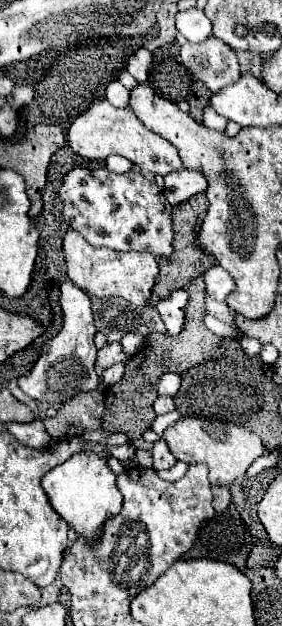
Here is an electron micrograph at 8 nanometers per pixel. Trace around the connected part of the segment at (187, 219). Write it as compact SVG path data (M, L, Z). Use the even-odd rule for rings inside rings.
M193 196L191 200L173 208L173 232L175 232L173 254L169 258L159 258L157 260L161 274L157 276L157 282L155 282L153 290L185 288L191 280L195 280L197 276L203 276L205 270L215 264L215 260L207 252L203 252L203 248L199 248L199 242L197 242L197 232L199 232L201 222L207 214L207 208L209 208L209 204L207 204L205 196Z

